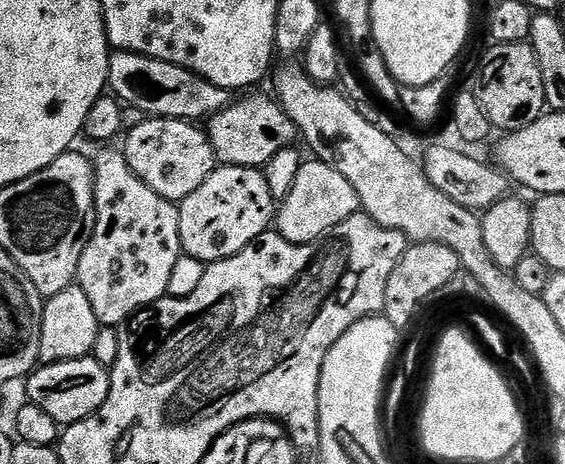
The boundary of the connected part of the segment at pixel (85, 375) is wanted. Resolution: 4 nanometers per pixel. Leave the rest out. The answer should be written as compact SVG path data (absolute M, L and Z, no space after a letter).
M93 356L80 357L79 359L71 359L70 361L56 361L50 365L42 364L33 370L28 377L24 378L25 393L28 404L35 407L43 407L43 411L47 411L47 415L51 415L51 419L57 421L58 426L73 425L77 421L82 421L91 416L95 411L99 411L99 407L103 407L103 403L109 394L109 374L110 370L106 366L100 365Z

